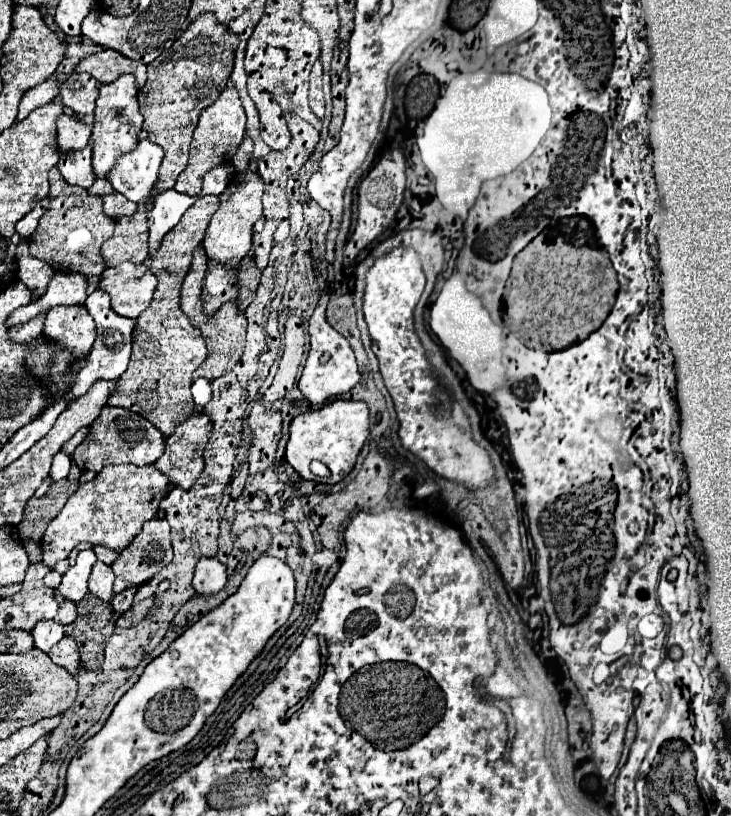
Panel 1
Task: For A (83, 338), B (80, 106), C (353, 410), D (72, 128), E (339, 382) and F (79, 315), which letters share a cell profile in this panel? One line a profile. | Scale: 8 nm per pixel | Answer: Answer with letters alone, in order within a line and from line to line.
A F
B
C
D
E

